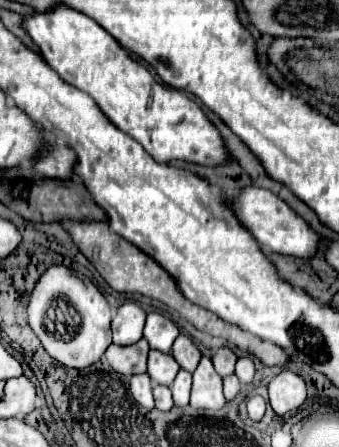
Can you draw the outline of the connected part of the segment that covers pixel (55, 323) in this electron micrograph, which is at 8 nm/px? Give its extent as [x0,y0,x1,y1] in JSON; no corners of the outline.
[27,265,111,369]

